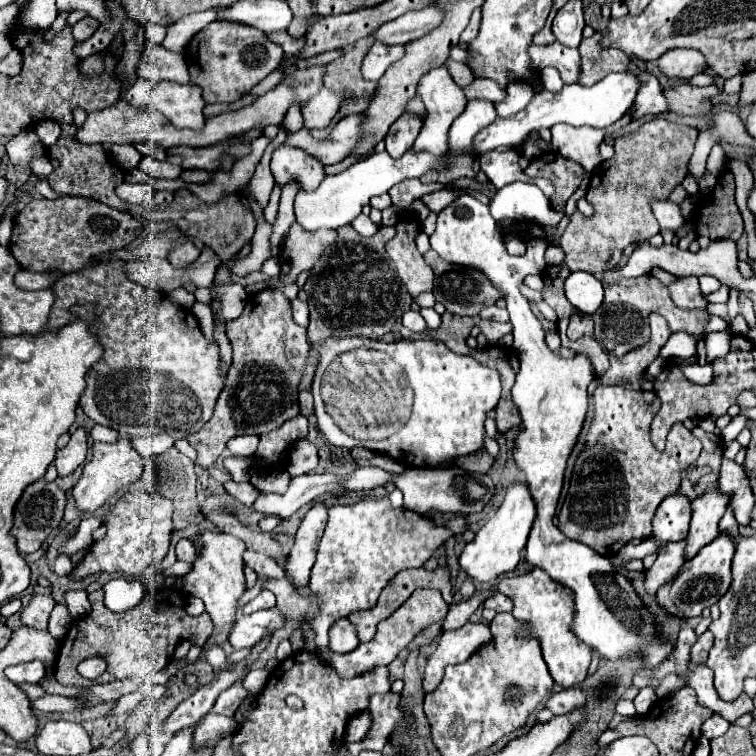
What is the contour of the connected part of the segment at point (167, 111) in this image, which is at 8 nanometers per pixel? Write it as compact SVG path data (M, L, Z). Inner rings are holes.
M159 82L153 86L151 94L153 108L159 110L173 126L185 126L195 132L201 132L205 126L205 100L201 96L201 88L195 84L173 84Z

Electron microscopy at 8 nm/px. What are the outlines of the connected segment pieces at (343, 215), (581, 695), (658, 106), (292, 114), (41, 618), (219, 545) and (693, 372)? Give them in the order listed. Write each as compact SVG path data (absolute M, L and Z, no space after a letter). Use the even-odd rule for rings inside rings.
M413 150L405 152L405 156L399 160L391 160L387 152L375 152L373 156L365 158L363 162L353 164L351 168L343 170L341 174L325 176L325 180L313 192L299 190L299 194L295 196L297 224L301 224L307 232L315 232L319 228L337 230L341 226L347 226L361 212L361 208L369 204L371 196L385 194L391 186L395 186L403 178L421 178L427 170L441 168L441 166L443 166L443 158L425 156L425 154L417 156Z
M565 688L557 694L553 694L549 700L547 700L547 708L553 712L553 714L571 714L573 710L577 708L583 708L587 704L587 698L585 698L585 692L581 688Z
M633 62L629 63L628 70L639 74L639 78L641 78L641 86L639 86L635 104L627 111L631 115L632 120L647 115L647 112L654 116L669 114L671 112L669 110L669 102L665 100L665 94L663 94L661 86L659 86L659 80L653 74L649 74L649 72L641 70L641 68L638 69Z
M293 102L285 114L285 120L283 120L283 126L289 130L289 132L297 132L301 130L303 126L303 116L301 116L301 110L299 110L299 104Z
M49 592L35 594L29 602L29 606L21 612L21 622L25 626L37 628L37 630L47 630L47 620L49 620L53 606L55 606L55 600Z
M203 532L193 536L201 544L199 559L194 563L193 570L183 577L183 594L201 598L205 602L205 610L209 612L215 630L233 628L237 622L239 598L245 592L245 576L243 576L243 552L245 542L231 534Z
M691 364L691 366L683 366L681 368L683 374L687 376L687 380L699 384L699 386L705 386L705 384L711 384L713 380L713 366L711 364Z

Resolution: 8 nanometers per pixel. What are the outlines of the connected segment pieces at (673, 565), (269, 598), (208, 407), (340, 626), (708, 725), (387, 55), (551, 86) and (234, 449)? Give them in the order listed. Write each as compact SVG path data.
M685 538L683 540L677 540L677 542L667 542L659 548L657 552L657 560L655 564L647 570L647 580L645 580L645 586L651 594L655 594L655 590L665 584L667 580L671 580L681 564L685 562Z
M263 590L257 598L253 598L249 604L245 604L243 614L253 614L253 612L265 610L265 608L275 608L275 594L269 590Z
M111 258L93 268L63 274L53 288L57 288L57 304L53 306L53 316L49 316L47 328L61 328L73 320L69 308L73 304L93 302L97 304L97 332L101 336L101 344L105 348L101 360L93 364L87 372L87 388L81 398L81 408L89 418L97 424L109 426L121 436L149 436L149 434L169 434L171 438L187 438L193 432L199 432L213 414L217 396L225 384L225 378L219 376L219 348L211 344L191 310L183 310L173 306L165 294L153 292L143 284L137 284L125 274L125 260Z
M341 618L331 627L329 631L329 647L339 654L353 652L359 644L357 630L347 618Z
M713 714L713 716L711 716L709 720L705 720L705 724L703 724L703 736L709 738L709 740L713 740L713 738L725 734L727 728L729 728L729 722L727 722L723 716Z
M373 44L373 48L367 52L361 72L365 76L365 80L373 80L377 82L385 70L389 68L389 64L393 64L395 60L399 60L405 54L403 46L385 46L385 44Z
M545 68L545 70L541 70L541 80L543 80L543 86L545 86L549 92L561 92L561 88L565 86L563 80L561 80L561 74L559 74L555 68Z
M235 436L227 442L227 452L237 458L253 456L257 450L257 442L259 442L259 436Z

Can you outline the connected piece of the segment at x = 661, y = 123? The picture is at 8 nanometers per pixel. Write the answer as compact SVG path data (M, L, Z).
M653 118L637 132L619 136L615 140L615 156L601 162L591 172L593 176L585 198L595 210L593 216L575 210L561 236L561 250L565 254L563 266L571 272L587 270L591 274L613 270L619 264L625 246L655 236L659 224L649 202L667 200L671 190L683 182L697 134L697 128L681 126L665 118Z

